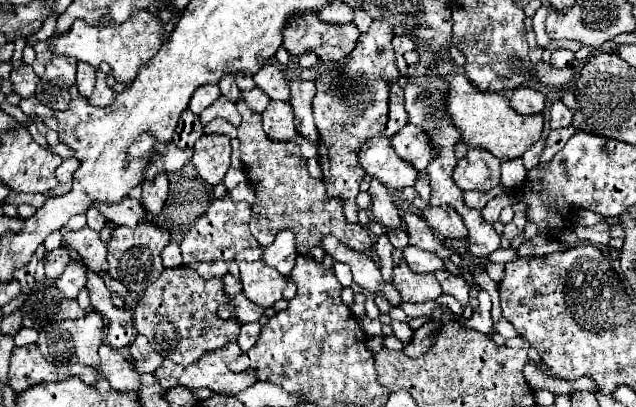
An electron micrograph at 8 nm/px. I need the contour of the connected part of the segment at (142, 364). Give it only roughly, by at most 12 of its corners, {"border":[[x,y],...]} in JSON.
{"border":[[141,334],[127,356],[139,374],[163,364],[161,354]]}

